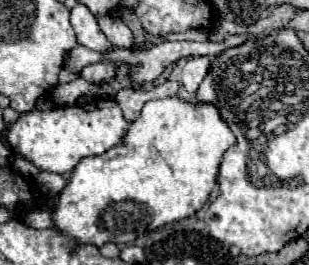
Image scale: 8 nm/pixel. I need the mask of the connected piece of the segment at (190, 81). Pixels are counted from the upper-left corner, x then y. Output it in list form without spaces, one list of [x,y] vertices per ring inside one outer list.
[[[196,57],[196,59],[188,59],[182,65],[182,83],[190,95],[196,95],[202,79],[210,71],[210,63],[212,63],[210,57]]]

